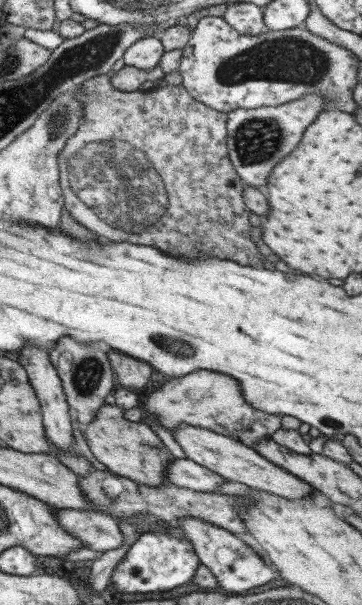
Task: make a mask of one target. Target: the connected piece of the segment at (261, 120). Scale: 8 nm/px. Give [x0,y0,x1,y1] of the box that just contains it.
[226,95,325,187]

